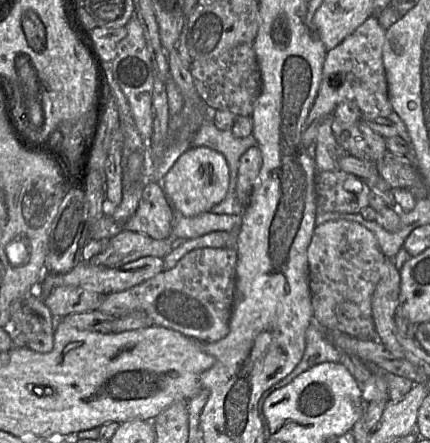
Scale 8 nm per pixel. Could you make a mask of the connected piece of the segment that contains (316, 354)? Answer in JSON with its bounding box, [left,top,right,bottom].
[264,321,343,393]

